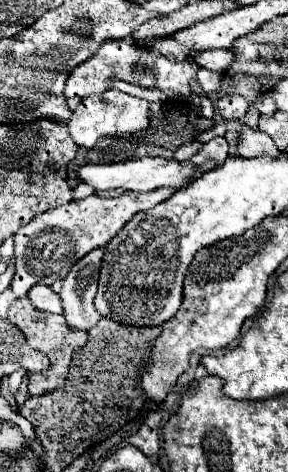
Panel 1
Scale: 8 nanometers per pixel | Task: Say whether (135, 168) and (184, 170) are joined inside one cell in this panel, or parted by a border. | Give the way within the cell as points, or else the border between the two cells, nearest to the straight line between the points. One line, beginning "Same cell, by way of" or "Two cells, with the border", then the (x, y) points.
Same cell, by way of (183, 174)

